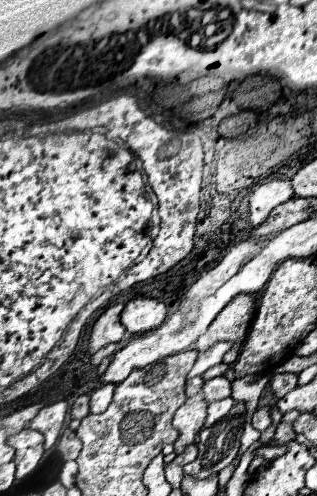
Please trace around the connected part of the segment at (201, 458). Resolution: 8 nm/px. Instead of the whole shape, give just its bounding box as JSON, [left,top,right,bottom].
[186,402,246,478]

